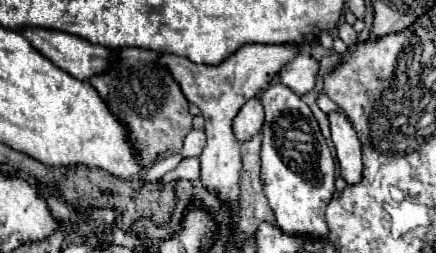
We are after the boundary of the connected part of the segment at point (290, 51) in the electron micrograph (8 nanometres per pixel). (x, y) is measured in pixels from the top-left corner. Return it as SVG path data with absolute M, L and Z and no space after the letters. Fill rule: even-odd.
M248 43L242 45L238 51L234 51L228 59L224 59L218 65L204 65L204 63L192 63L188 57L178 57L170 53L158 55L158 65L168 69L174 81L180 85L184 97L188 103L194 103L200 107L204 119L206 119L206 135L208 145L204 147L200 155L200 179L204 181L206 189L214 189L220 199L224 199L230 205L236 205L238 199L238 175L240 175L240 143L234 135L232 121L236 113L242 109L242 105L260 95L270 81L280 73L280 69L294 59L294 55L302 53L310 43L282 43L282 45L260 45L260 43Z

